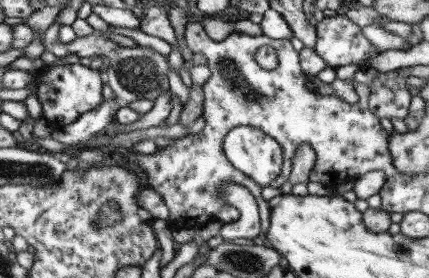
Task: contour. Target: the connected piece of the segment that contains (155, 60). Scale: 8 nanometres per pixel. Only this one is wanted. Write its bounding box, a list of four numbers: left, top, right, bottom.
[42,21,168,104]

